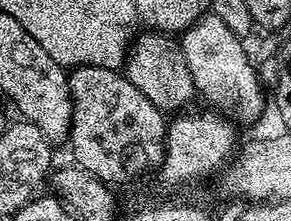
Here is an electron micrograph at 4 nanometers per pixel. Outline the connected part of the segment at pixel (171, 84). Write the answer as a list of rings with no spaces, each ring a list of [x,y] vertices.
[[[144,31],[131,42],[126,58],[126,76],[165,115],[176,115],[187,110],[191,106],[188,104],[198,97],[196,84],[190,75],[190,67],[186,67],[186,55],[182,55],[179,40],[167,33]]]

